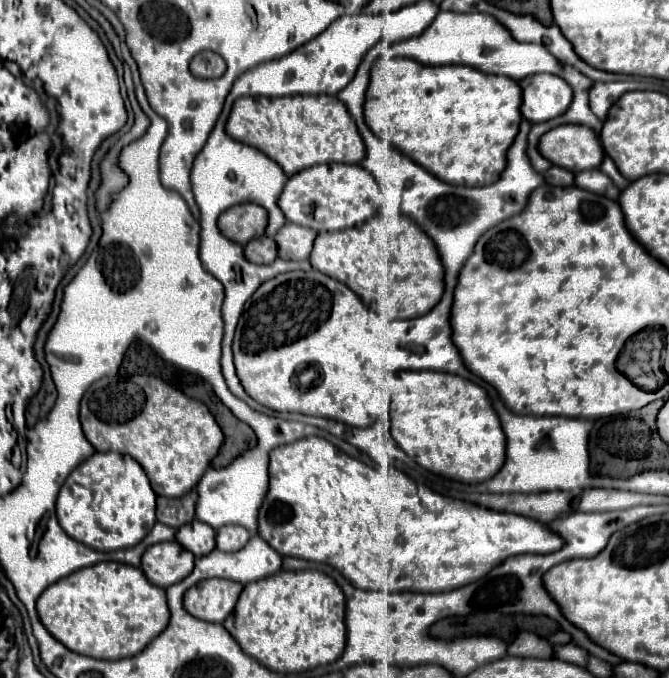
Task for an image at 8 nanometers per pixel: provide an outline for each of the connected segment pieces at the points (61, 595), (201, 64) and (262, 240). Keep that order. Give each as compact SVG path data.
M115 561L79 569L47 587L37 599L37 615L57 641L95 659L133 657L169 623L165 589L149 583L141 569Z
M201 51L191 59L191 73L203 79L221 77L225 73L225 61L213 51Z
M259 237L253 239L251 243L247 243L243 247L245 259L257 265L269 265L277 259L277 251L275 251L275 241L271 237Z

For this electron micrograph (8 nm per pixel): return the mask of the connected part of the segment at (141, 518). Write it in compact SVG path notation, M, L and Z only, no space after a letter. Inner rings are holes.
M95 453L83 461L63 483L57 503L57 519L63 531L95 549L119 551L139 543L155 521L155 493L139 463L121 453Z

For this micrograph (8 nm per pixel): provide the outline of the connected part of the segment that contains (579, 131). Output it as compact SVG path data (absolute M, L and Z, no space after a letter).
M559 125L539 139L539 153L571 173L599 167L603 159L595 133L585 125Z

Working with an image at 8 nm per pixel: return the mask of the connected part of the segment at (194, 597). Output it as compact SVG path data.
M205 579L193 585L183 599L183 607L189 615L207 621L207 623L223 623L225 617L233 611L241 583L227 579Z

